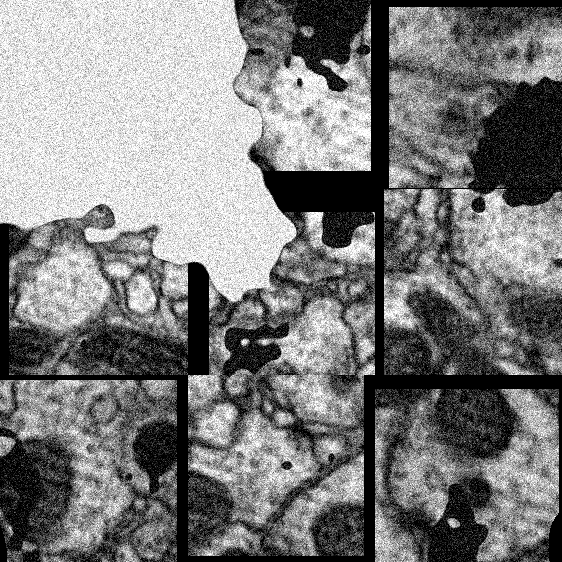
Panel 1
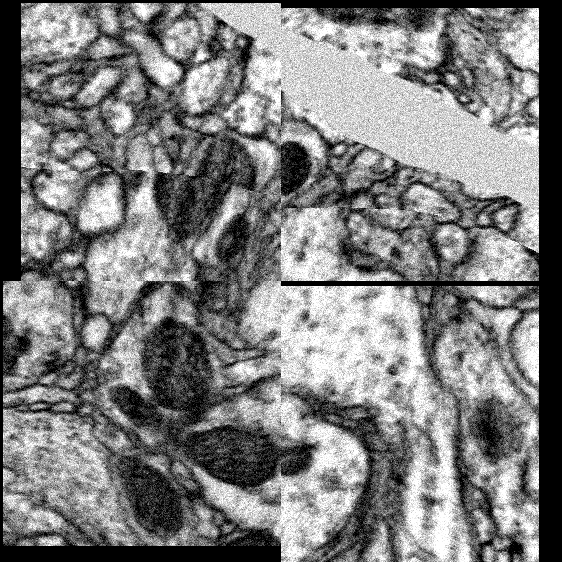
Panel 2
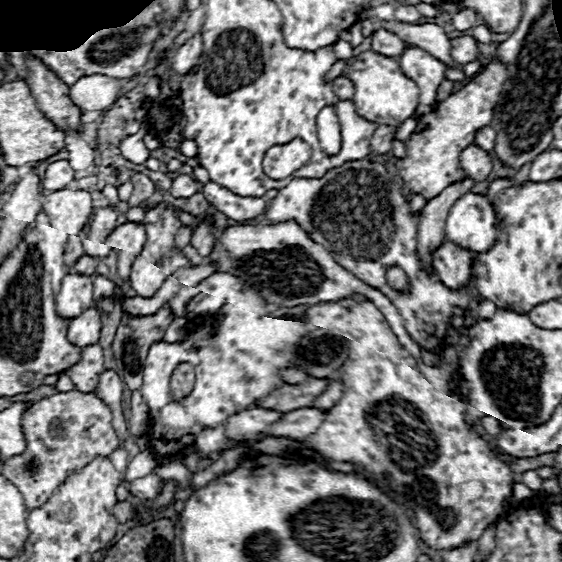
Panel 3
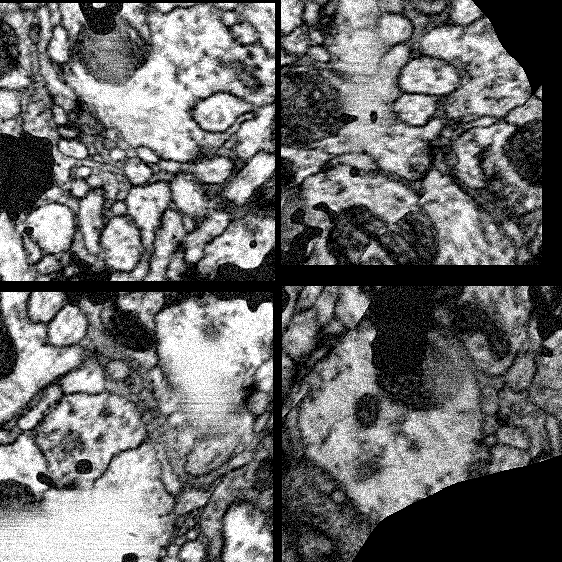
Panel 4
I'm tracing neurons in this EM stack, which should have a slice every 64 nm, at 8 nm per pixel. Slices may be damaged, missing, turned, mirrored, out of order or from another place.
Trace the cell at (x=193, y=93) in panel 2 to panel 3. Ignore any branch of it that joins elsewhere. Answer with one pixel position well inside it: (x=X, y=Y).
(x=382, y=93)

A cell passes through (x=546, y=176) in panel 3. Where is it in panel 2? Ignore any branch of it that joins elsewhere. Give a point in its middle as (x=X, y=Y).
(x=64, y=145)

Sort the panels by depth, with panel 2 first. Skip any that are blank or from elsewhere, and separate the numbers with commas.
2, 1, 4, 3

